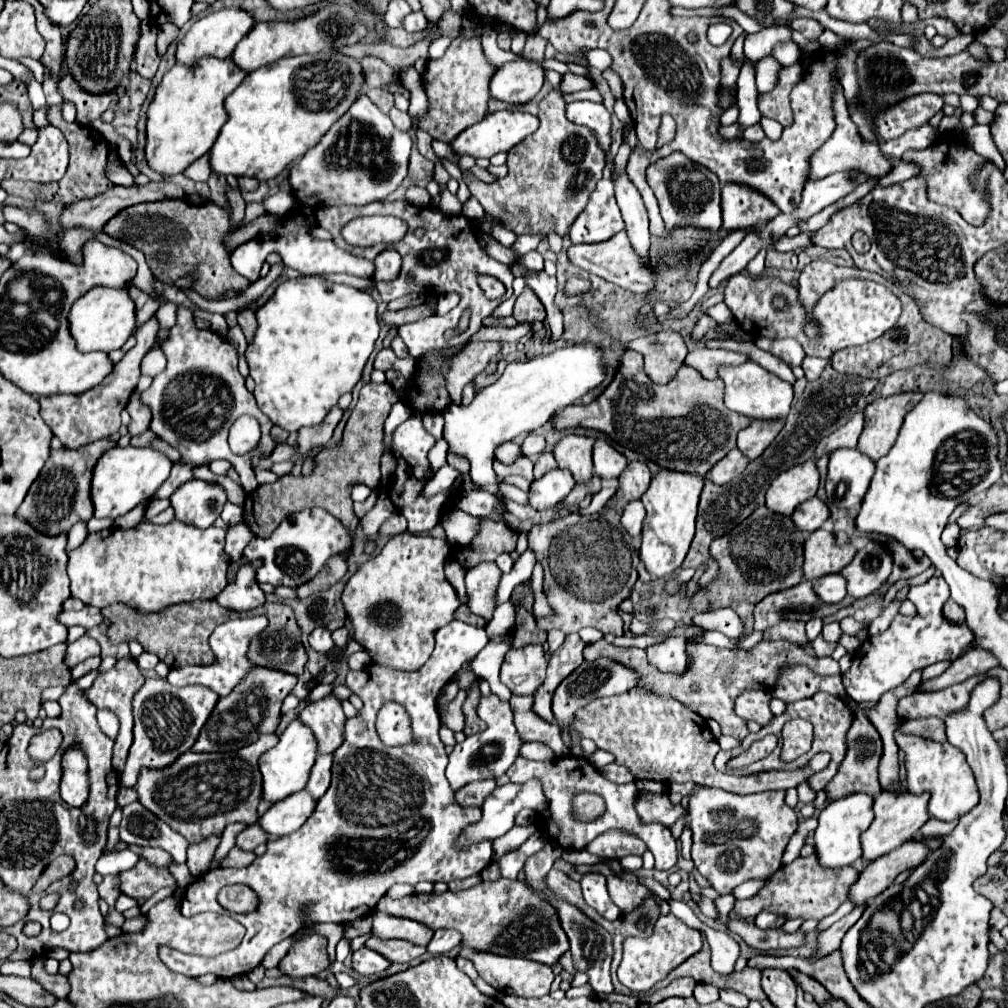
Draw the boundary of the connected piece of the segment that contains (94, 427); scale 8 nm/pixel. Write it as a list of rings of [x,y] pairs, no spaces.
[[[151,316],[143,326],[137,328],[135,336],[137,336],[137,344],[135,348],[131,348],[125,358],[115,364],[113,372],[105,378],[105,382],[101,382],[101,386],[95,386],[93,390],[87,390],[83,394],[53,394],[53,396],[45,396],[39,398],[41,402],[41,416],[45,420],[45,424],[51,428],[51,432],[61,440],[61,444],[65,448],[81,448],[89,442],[101,440],[101,438],[109,438],[113,436],[119,426],[119,414],[121,410],[127,406],[131,392],[137,386],[139,380],[139,364],[141,358],[147,354],[147,350],[153,346],[155,338],[159,332],[159,322],[155,316]]]

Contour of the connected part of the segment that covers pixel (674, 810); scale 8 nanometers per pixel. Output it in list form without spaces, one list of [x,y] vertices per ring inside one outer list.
[[[653,793],[637,796],[637,812],[643,822],[659,822],[671,827],[687,810],[673,806],[667,793]]]

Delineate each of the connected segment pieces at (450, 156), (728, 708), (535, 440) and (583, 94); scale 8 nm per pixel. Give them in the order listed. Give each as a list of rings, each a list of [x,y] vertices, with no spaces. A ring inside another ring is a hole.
[[[433,140],[433,150],[435,150],[435,154],[437,154],[439,158],[449,160],[449,162],[453,162],[453,164],[457,164],[459,158],[461,158],[461,156],[457,156],[457,154],[451,152],[451,146],[447,146],[447,144],[443,144],[443,142],[437,142],[437,140]]]
[[[599,640],[585,648],[585,660],[593,660],[593,656],[609,656],[617,662],[625,662],[625,666],[633,666],[635,670],[641,670],[645,674],[645,690],[657,690],[659,694],[673,694],[681,704],[689,706],[703,718],[715,718],[721,726],[721,732],[727,736],[733,736],[737,740],[743,740],[749,734],[747,720],[739,718],[733,710],[737,694],[741,690],[771,690],[773,682],[777,680],[777,672],[783,664],[789,662],[803,662],[811,666],[821,676],[839,674],[839,664],[825,656],[809,656],[799,644],[777,640],[777,642],[759,642],[751,650],[725,650],[717,646],[707,644],[687,644],[687,658],[691,658],[691,664],[687,664],[687,670],[683,674],[663,674],[655,666],[647,662],[645,650],[639,648],[617,648],[607,644],[605,640]]]
[[[527,436],[525,442],[521,444],[521,454],[523,456],[537,456],[545,450],[545,440],[541,436]]]
[[[596,88],[590,90],[583,90],[575,92],[573,94],[563,93],[566,103],[577,101],[577,100],[589,100],[592,102],[602,103],[603,99]]]

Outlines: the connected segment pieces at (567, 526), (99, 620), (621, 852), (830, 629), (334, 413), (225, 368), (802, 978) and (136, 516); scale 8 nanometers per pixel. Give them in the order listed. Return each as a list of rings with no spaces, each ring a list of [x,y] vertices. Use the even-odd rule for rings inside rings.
[[[631,462],[619,476],[617,494],[601,512],[591,516],[571,514],[567,518],[539,524],[529,530],[529,548],[533,548],[537,560],[543,562],[543,588],[549,606],[555,610],[553,616],[537,620],[543,630],[559,628],[565,634],[571,634],[591,626],[603,634],[611,632],[615,636],[623,636],[623,620],[617,612],[617,604],[629,598],[629,592],[637,580],[637,570],[633,566],[631,536],[621,526],[621,514],[625,504],[629,504],[633,498],[641,498],[649,482],[649,468],[643,462]]]
[[[87,606],[81,612],[63,612],[61,622],[65,622],[65,626],[79,624],[79,626],[85,626],[89,630],[89,628],[95,628],[95,626],[103,624],[103,614],[101,614],[99,608],[89,608]]]
[[[611,830],[593,840],[593,854],[603,856],[603,858],[621,858],[627,854],[643,854],[647,850],[645,842],[639,838],[621,832],[621,830]]]
[[[831,622],[831,624],[825,624],[825,626],[823,626],[823,632],[821,632],[821,634],[823,634],[823,638],[825,638],[827,642],[837,642],[843,632],[841,632],[841,628],[839,628],[839,622]]]
[[[333,406],[329,410],[329,414],[325,416],[325,420],[319,424],[319,426],[311,426],[311,428],[301,428],[299,430],[299,438],[297,438],[297,446],[299,446],[299,452],[297,456],[293,458],[293,462],[299,460],[299,456],[303,456],[305,452],[309,452],[313,446],[317,444],[327,444],[331,440],[331,434],[335,430],[335,426],[339,424],[343,416],[343,410],[339,406]]]
[[[179,306],[177,324],[171,328],[171,336],[161,348],[167,356],[167,368],[153,378],[153,384],[141,394],[141,400],[153,412],[151,430],[171,446],[177,446],[183,460],[173,466],[171,476],[163,482],[161,490],[157,490],[155,498],[169,498],[183,482],[193,478],[193,466],[209,464],[219,458],[229,460],[240,477],[242,488],[247,494],[253,492],[259,484],[252,470],[252,458],[255,454],[269,458],[277,444],[271,438],[273,422],[259,410],[253,394],[245,388],[245,378],[237,370],[237,350],[227,338],[213,330],[197,330],[191,308],[187,306]],[[241,414],[253,414],[261,422],[263,432],[259,448],[245,456],[233,454],[227,444],[229,428]]]
[[[787,970],[791,976],[793,976],[793,980],[801,986],[801,990],[805,992],[805,994],[811,994],[813,998],[815,998],[815,1002],[817,1004],[821,1004],[821,1002],[825,1002],[825,1000],[829,1000],[831,998],[831,994],[817,982],[817,980],[813,980],[813,978],[809,978],[807,974],[803,974],[803,972],[799,972],[799,970]]]
[[[137,506],[137,510],[131,510],[129,514],[125,514],[125,518],[117,518],[115,520],[115,526],[121,528],[121,530],[133,528],[133,526],[137,526],[141,522],[143,514],[145,514],[145,506]]]

